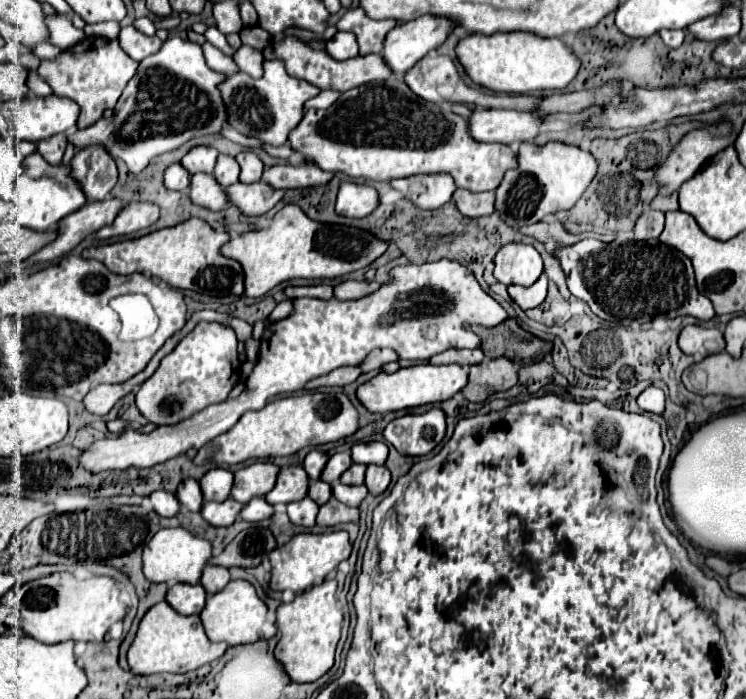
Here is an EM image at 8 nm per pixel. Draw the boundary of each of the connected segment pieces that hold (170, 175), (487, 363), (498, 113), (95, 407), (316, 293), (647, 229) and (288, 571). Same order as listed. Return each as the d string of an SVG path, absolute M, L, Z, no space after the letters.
M172 164L166 170L164 180L166 180L166 188L170 188L170 190L186 192L188 186L190 186L190 174L188 174L188 170L182 164Z
M508 358L484 360L482 364L470 366L468 384L462 394L470 402L484 402L494 392L504 392L516 384L516 368Z
M474 110L468 118L470 132L478 142L532 142L538 136L542 124L540 112L518 112L518 110Z
M104 384L104 386L96 386L92 388L86 398L84 398L84 406L88 412L96 414L96 416L104 416L110 412L110 408L120 400L124 398L126 392L122 388L122 384Z
M320 284L320 286L308 286L308 298L332 298L332 286Z
M646 210L638 216L634 224L634 240L650 240L658 238L664 228L664 212Z
M336 530L336 532L324 532L324 534L296 534L286 542L284 546L274 548L268 558L272 564L272 578L270 578L270 588L276 592L292 590L292 592L304 592L306 588L320 584L326 574L336 570L336 566L350 556L350 542L348 542L348 532Z

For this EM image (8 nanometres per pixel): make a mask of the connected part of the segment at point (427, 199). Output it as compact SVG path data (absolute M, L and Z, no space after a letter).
M418 174L408 178L398 178L388 182L394 190L402 192L414 206L422 210L436 210L452 200L452 190L456 190L448 174Z

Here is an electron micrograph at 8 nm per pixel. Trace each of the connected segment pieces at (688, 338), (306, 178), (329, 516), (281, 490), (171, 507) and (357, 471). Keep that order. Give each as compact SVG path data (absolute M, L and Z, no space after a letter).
M684 326L678 336L678 346L684 354L692 356L710 356L724 350L724 336L716 328Z
M302 160L300 164L278 164L264 170L264 180L272 188L308 188L322 186L332 180L334 172L324 172L310 160Z
M336 498L320 506L318 520L316 520L318 526L336 526L346 522L358 522L358 508L348 508L346 504L340 504Z
M286 466L280 470L274 490L266 496L270 504L296 502L308 494L308 474L302 466Z
M152 492L150 500L154 504L154 510L160 516L170 518L170 516L176 516L180 510L180 502L178 502L176 494L172 494L172 492Z
M352 464L352 466L340 476L340 482L342 482L342 484L364 484L364 472L366 472L366 466L364 466L364 464Z

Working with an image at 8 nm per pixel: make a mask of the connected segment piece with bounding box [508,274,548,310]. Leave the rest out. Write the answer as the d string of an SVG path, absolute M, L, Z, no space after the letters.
M542 274L532 286L508 286L508 296L522 310L528 310L528 308L536 308L538 304L544 302L546 288L548 288L548 278L546 278L546 274Z

